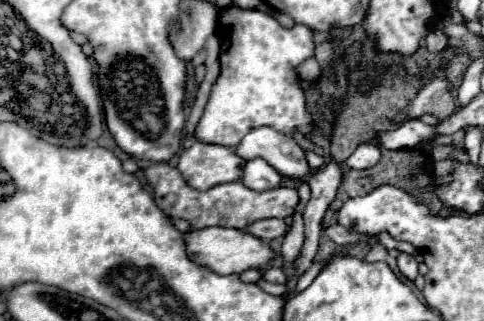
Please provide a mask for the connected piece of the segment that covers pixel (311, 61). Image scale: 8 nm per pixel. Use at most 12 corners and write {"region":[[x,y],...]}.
{"region":[[307,58],[295,68],[305,82],[315,80],[321,72],[315,58]]}

